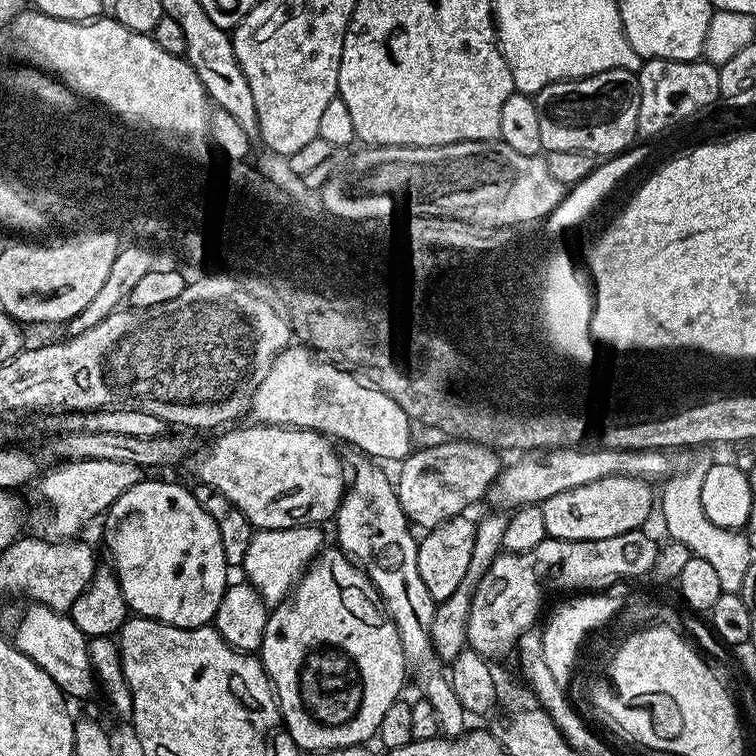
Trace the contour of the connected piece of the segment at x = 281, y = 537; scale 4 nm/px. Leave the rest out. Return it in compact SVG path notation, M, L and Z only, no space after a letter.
M319 527L287 528L286 530L253 531L250 547L246 550L246 558L242 565L243 579L252 585L261 600L268 606L281 604L304 574L304 569L312 559L319 556L326 541Z

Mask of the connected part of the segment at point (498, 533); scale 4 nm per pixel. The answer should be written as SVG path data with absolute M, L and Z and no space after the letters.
M492 514L482 519L476 525L474 534L474 554L470 554L470 570L466 570L466 578L462 578L458 590L450 594L450 598L439 601L434 614L434 622L430 626L430 638L432 639L432 648L441 661L450 662L463 652L468 643L468 615L470 614L470 602L482 574L490 566L490 562L502 551L502 534L506 534L506 526L509 517L504 514Z

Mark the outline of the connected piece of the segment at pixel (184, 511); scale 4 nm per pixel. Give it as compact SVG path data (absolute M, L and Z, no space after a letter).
M139 480L113 502L102 523L116 587L135 615L179 628L202 628L215 621L218 602L222 602L222 594L230 583L230 569L226 554L222 554L222 538L218 538L214 518L198 506L187 487L168 480Z

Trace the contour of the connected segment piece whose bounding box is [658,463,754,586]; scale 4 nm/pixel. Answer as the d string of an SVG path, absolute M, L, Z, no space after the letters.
M707 463L692 464L685 472L677 471L663 481L664 493L661 496L659 493L658 496L658 512L664 515L664 528L668 531L668 540L682 542L682 546L689 548L692 555L710 562L710 566L722 582L728 583L729 580L732 583L729 585L739 586L744 581L746 570L750 570L754 563L754 549L743 531L735 528L723 529L706 516L702 508L702 482L708 467Z

